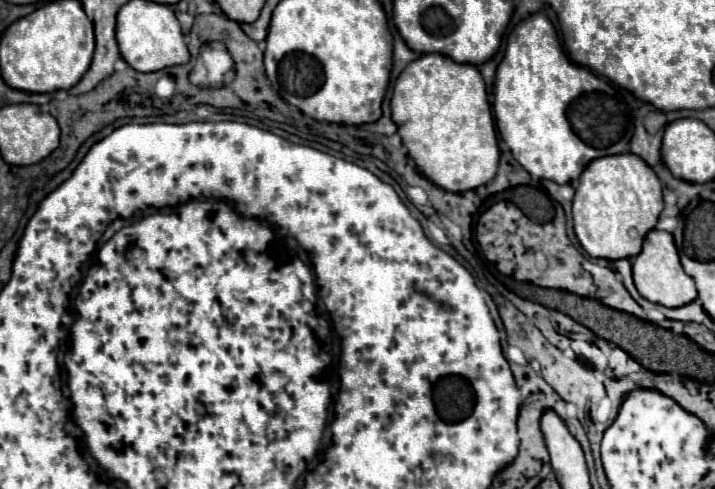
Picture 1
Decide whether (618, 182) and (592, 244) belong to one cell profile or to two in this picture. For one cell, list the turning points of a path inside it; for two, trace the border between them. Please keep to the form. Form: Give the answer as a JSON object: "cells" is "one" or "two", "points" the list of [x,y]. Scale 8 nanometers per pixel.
{"cells":"one","points":[[594,244]]}

